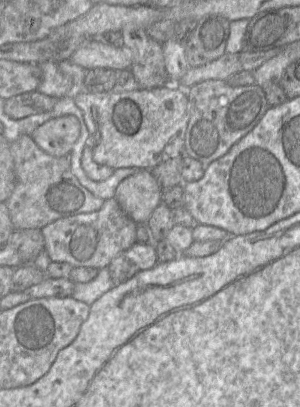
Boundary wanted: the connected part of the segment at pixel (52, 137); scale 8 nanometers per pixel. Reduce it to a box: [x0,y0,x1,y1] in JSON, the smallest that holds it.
[31,115,80,157]

